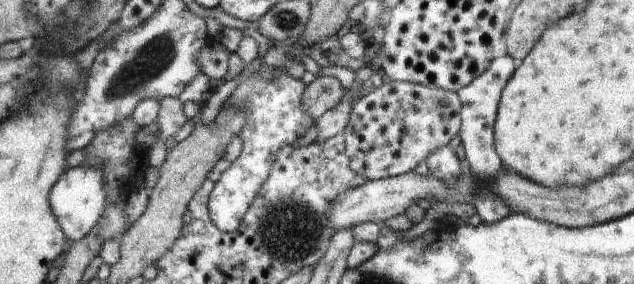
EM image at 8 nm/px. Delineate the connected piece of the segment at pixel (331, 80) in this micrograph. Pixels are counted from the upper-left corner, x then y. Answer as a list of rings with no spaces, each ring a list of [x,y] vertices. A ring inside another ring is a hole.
[[[315,77],[303,93],[303,109],[311,113],[311,117],[321,117],[339,105],[345,97],[345,87],[337,77]]]

